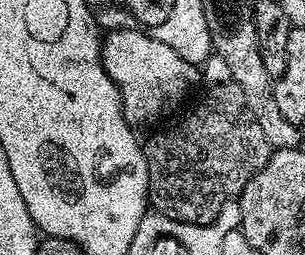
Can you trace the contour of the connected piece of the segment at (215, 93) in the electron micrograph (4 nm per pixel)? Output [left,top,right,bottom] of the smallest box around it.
[142,83,273,223]

